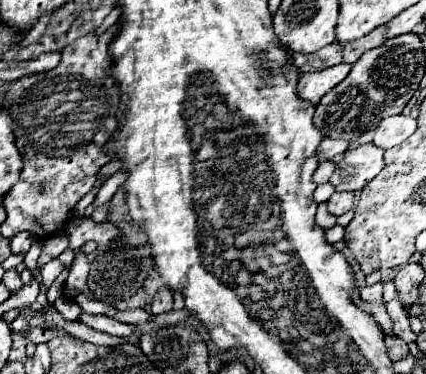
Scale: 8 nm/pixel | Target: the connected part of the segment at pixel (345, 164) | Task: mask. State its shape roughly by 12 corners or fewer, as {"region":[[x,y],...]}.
{"region":[[375,144],[349,148],[329,184],[363,190],[383,170]]}

